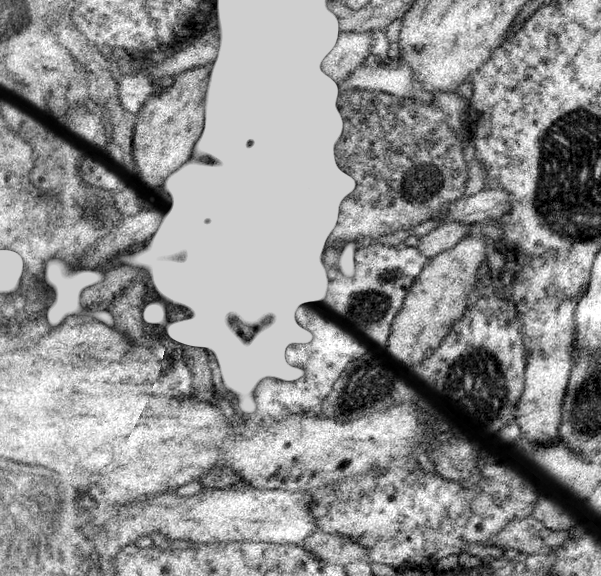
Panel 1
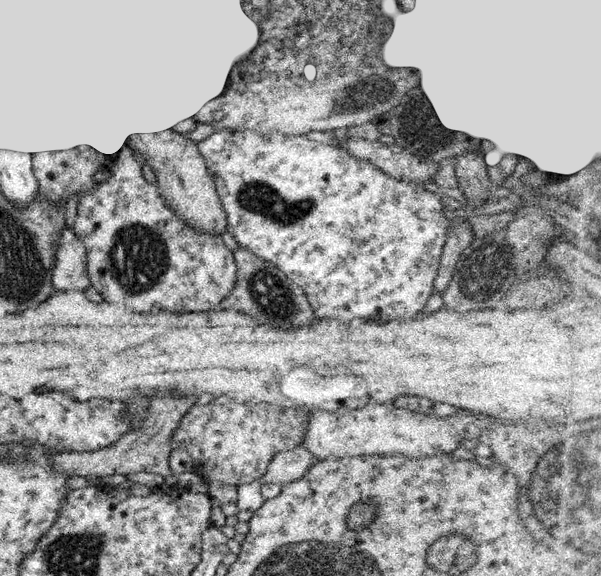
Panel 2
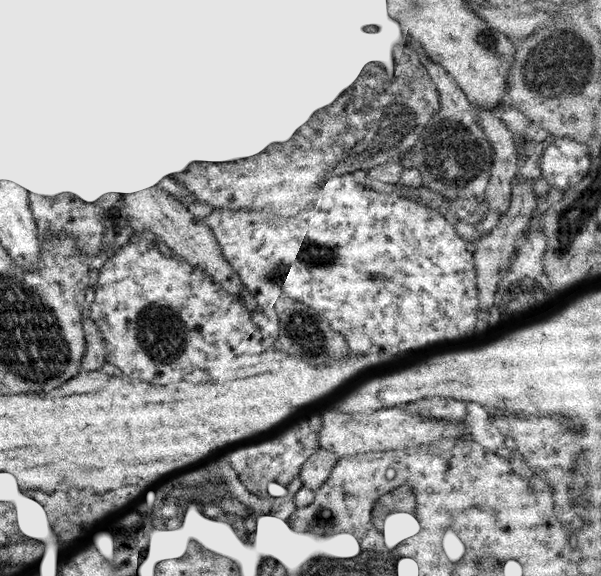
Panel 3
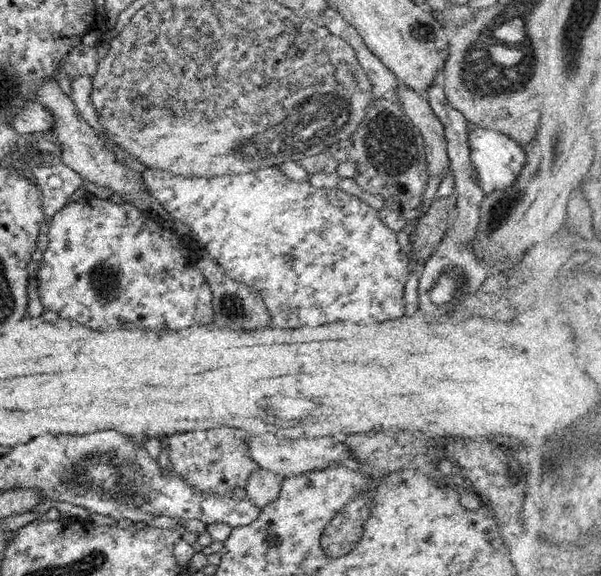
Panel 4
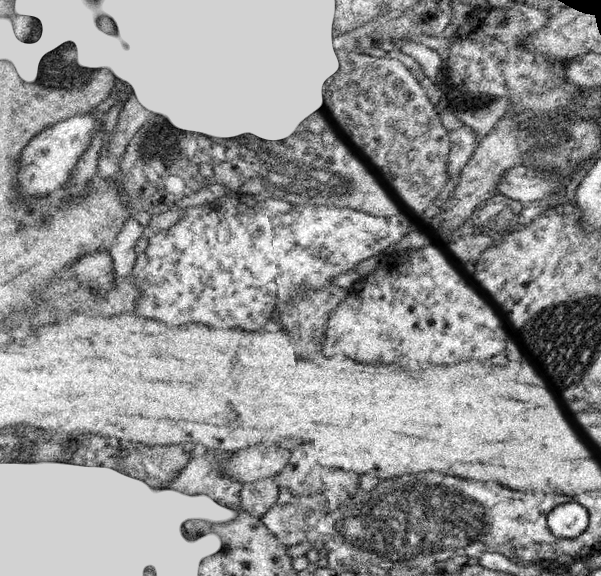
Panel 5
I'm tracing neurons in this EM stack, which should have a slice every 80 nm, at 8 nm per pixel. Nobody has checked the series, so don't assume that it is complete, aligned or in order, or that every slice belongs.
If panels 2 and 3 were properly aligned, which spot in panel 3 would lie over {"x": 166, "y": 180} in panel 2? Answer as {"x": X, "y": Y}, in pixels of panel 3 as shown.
{"x": 180, "y": 257}

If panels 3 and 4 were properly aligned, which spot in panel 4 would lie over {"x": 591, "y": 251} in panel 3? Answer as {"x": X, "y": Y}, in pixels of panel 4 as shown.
{"x": 518, "y": 234}

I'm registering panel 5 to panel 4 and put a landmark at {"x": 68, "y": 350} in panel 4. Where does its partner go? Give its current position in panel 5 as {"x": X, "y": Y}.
{"x": 475, "y": 396}

